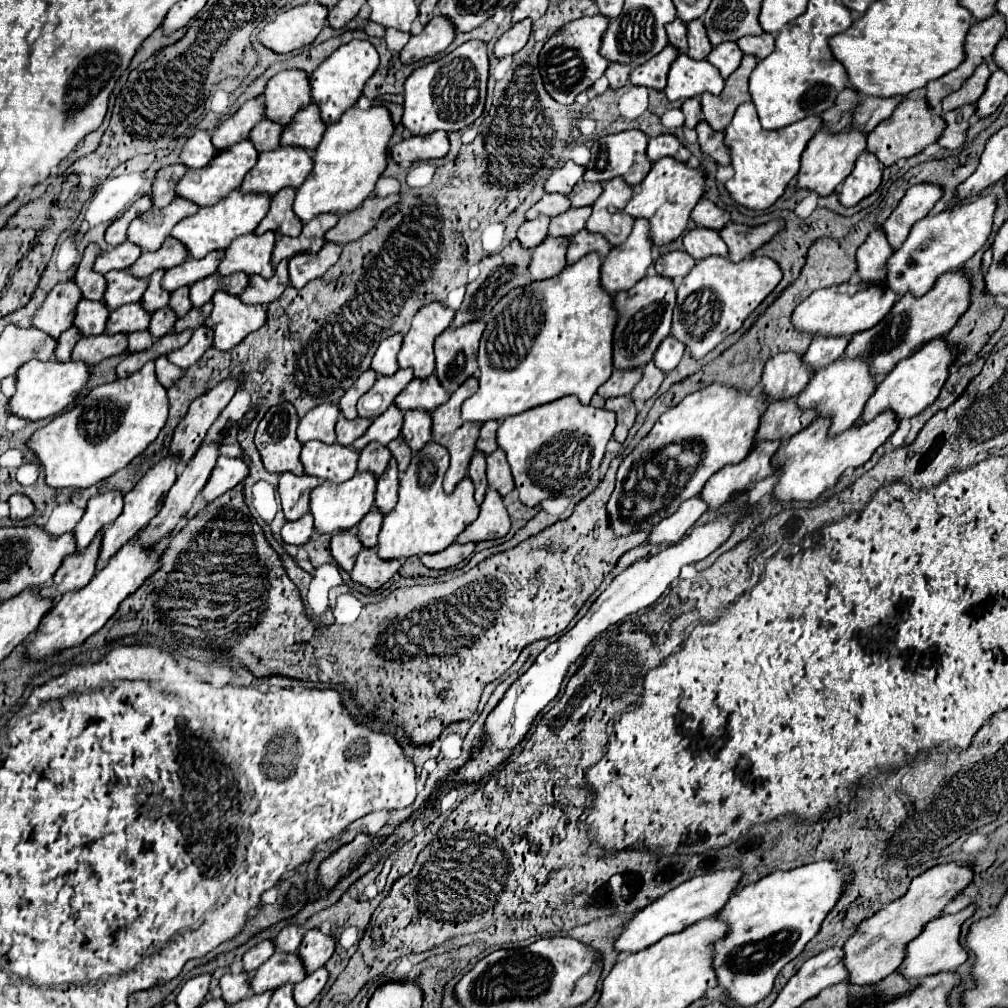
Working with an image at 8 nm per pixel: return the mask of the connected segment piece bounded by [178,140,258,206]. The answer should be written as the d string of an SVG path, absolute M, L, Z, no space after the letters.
M242 140L240 144L234 144L232 148L226 148L214 156L214 160L206 168L198 170L188 170L186 176L178 182L178 196L196 200L200 206L210 206L220 200L224 200L232 190L240 188L246 172L256 164L258 160L258 150L254 148L252 140Z

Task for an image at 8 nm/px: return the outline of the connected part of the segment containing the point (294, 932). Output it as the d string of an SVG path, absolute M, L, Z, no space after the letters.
M288 924L276 936L276 946L280 952L296 952L304 936L304 928L300 924Z

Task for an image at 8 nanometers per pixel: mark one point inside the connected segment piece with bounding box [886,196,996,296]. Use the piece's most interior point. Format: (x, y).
(937, 244)

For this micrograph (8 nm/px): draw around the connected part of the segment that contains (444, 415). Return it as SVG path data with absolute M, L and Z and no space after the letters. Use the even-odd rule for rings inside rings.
M470 376L452 396L446 404L438 406L434 412L432 412L432 440L436 440L438 444L444 444L450 452L450 468L446 472L446 478L444 478L444 490L446 492L452 492L454 486L466 476L468 472L468 464L476 452L476 440L480 436L480 424L472 424L472 422L466 422L462 420L462 414L460 414L460 406L466 398L470 398L474 392L478 390L478 380L474 376Z

